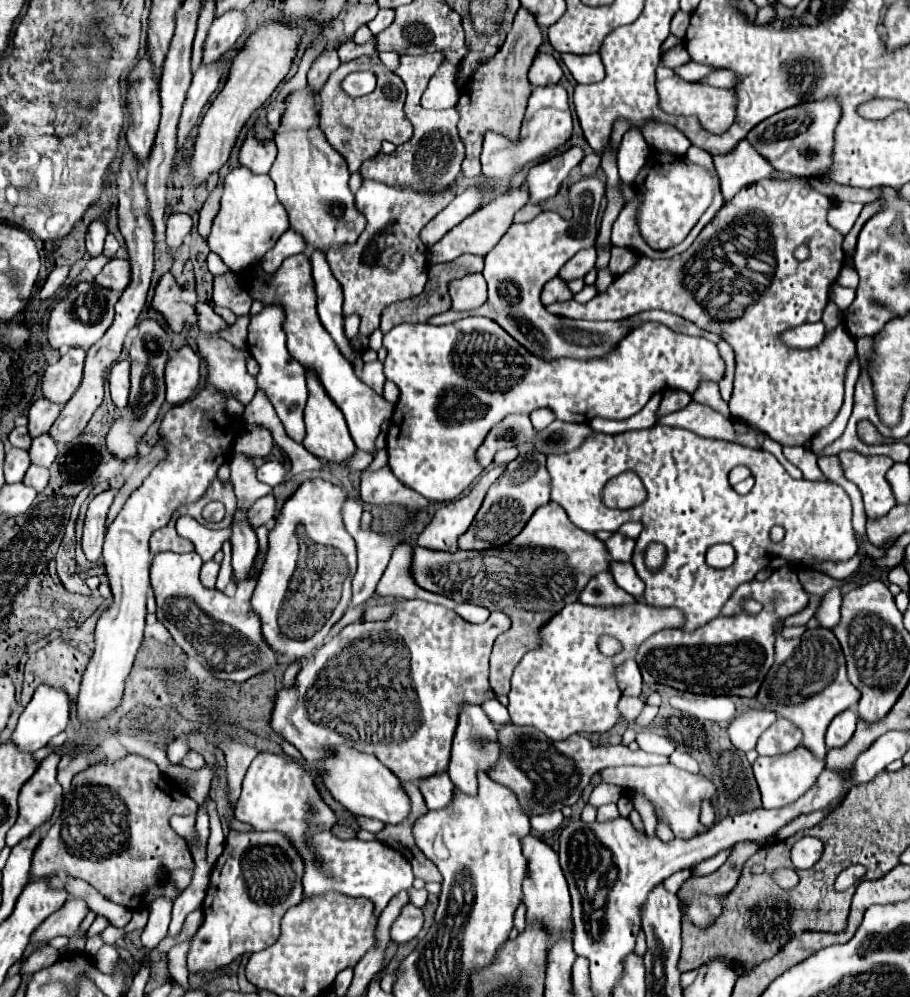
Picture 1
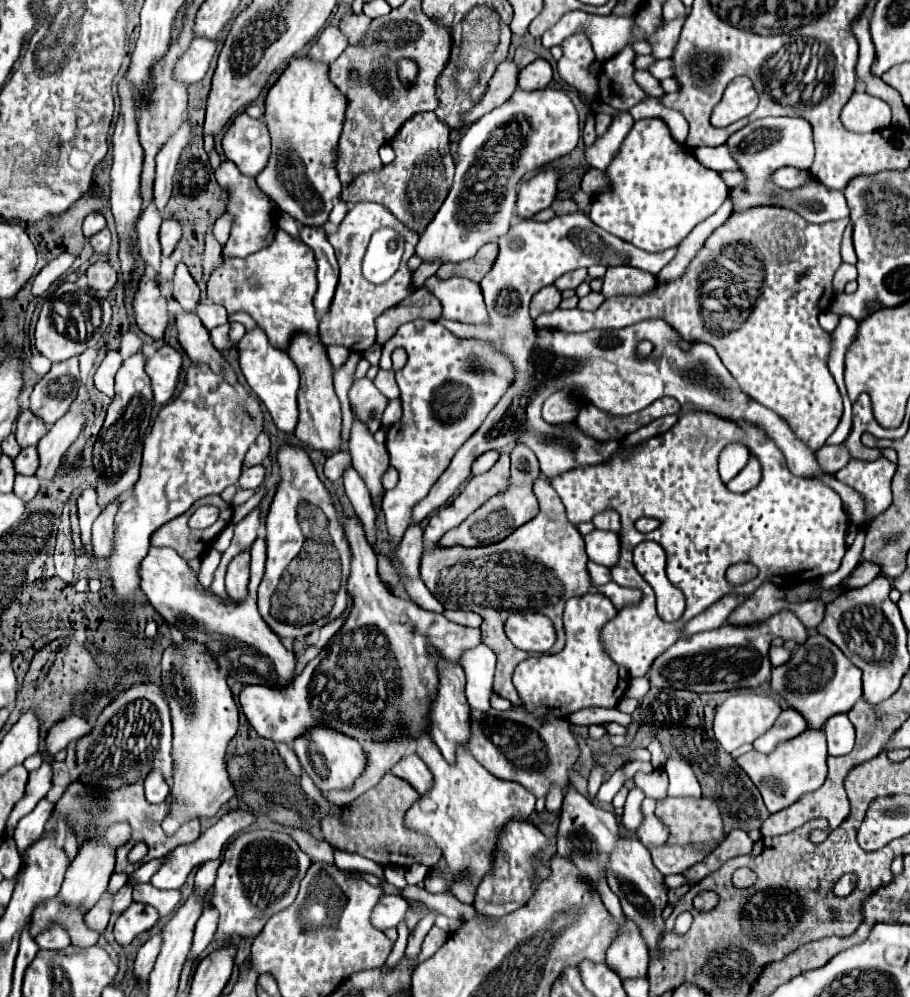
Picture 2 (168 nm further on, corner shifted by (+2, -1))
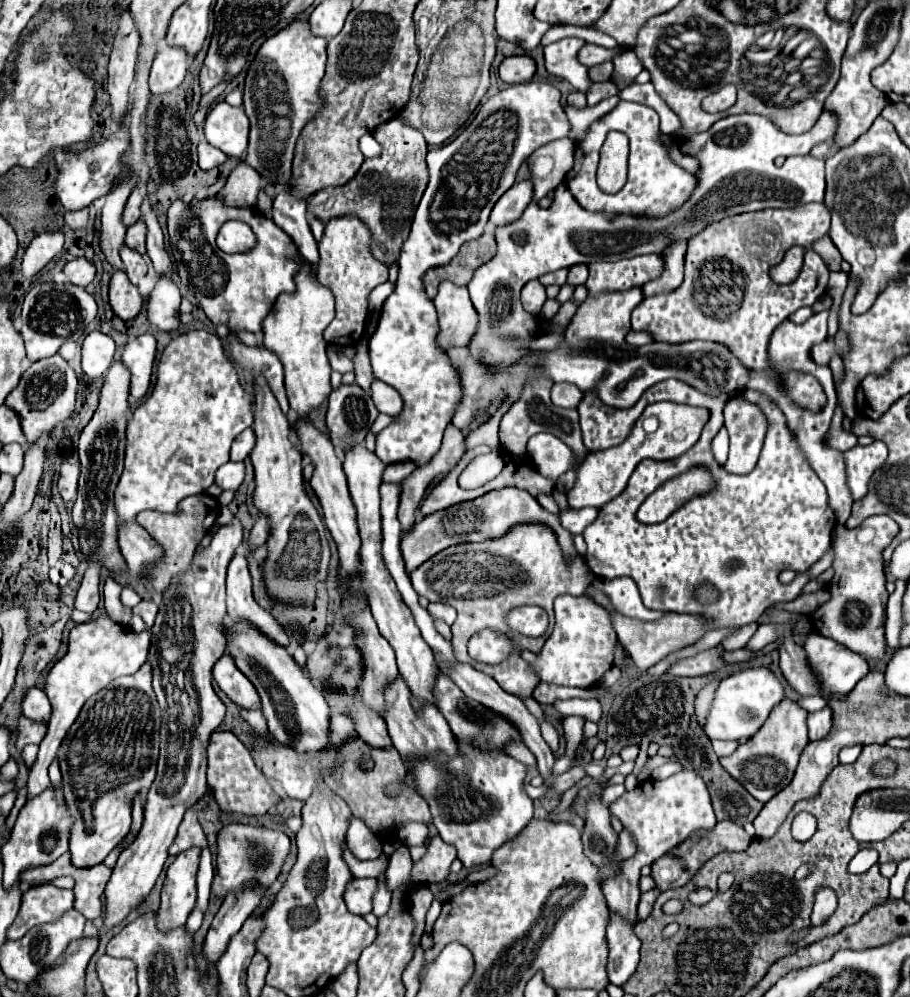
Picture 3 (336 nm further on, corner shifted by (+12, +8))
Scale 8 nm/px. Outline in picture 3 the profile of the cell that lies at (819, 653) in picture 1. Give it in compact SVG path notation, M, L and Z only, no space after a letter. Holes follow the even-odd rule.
M809 633L803 649L811 671L819 675L819 683L823 683L823 693L827 695L847 695L869 673L863 657L819 633Z

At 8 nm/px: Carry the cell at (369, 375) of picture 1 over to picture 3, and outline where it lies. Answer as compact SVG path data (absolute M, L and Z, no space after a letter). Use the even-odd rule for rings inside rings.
M341 385L329 395L327 427L337 453L345 453L351 445L363 445L365 435L377 419L379 411L367 391L359 385Z

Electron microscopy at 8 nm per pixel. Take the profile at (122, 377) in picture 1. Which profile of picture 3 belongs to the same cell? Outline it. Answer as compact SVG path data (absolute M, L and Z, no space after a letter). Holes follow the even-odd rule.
M101 331L89 333L83 341L83 359L81 359L85 375L91 379L99 379L113 363L113 353L115 343L111 337L103 335Z

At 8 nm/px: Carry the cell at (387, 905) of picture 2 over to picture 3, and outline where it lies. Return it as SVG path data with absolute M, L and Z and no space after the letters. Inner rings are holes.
M353 879L343 895L347 909L355 915L367 915L373 911L373 895L377 891L377 879Z

